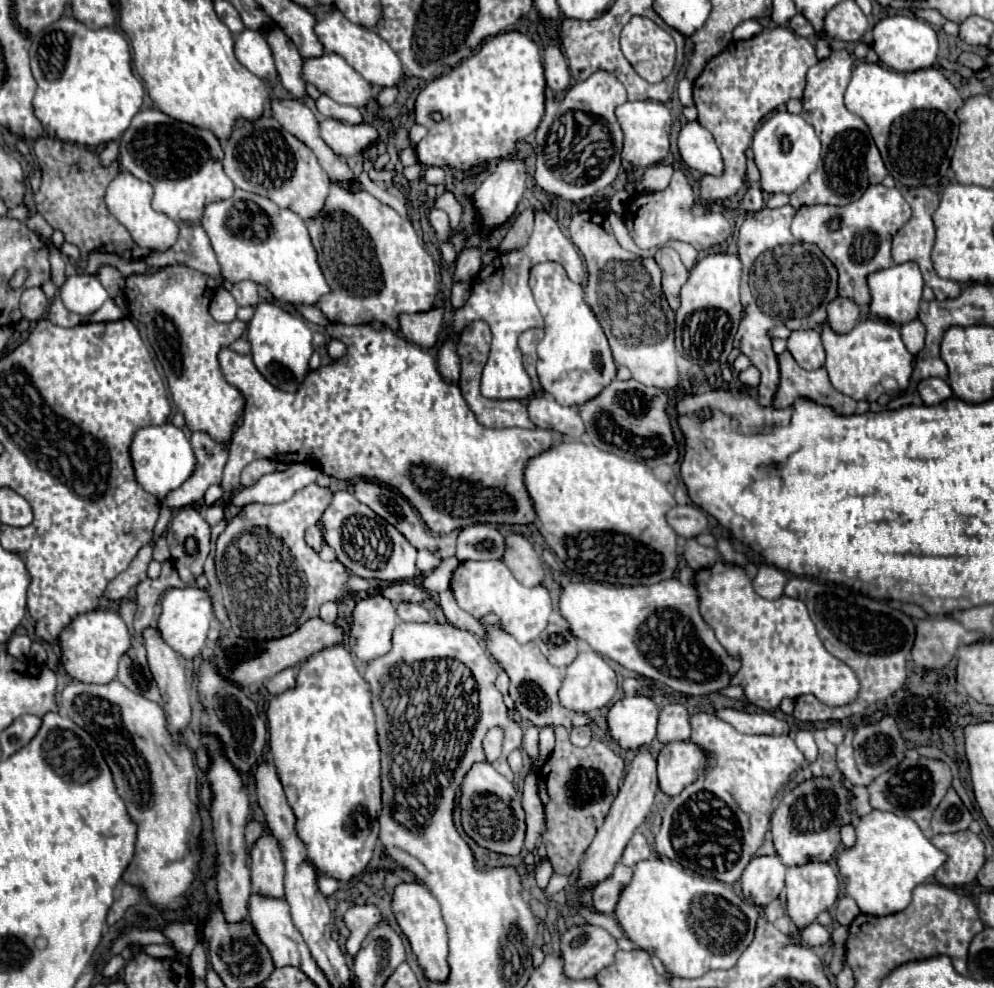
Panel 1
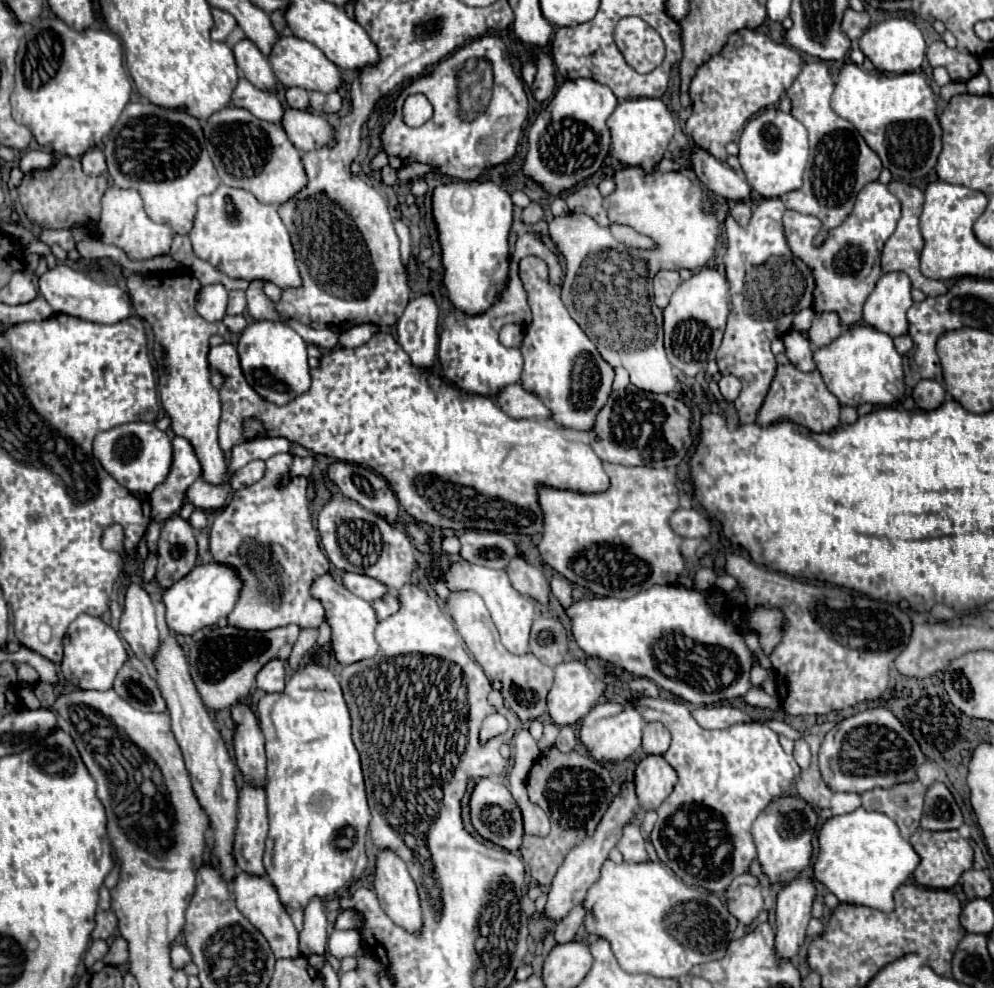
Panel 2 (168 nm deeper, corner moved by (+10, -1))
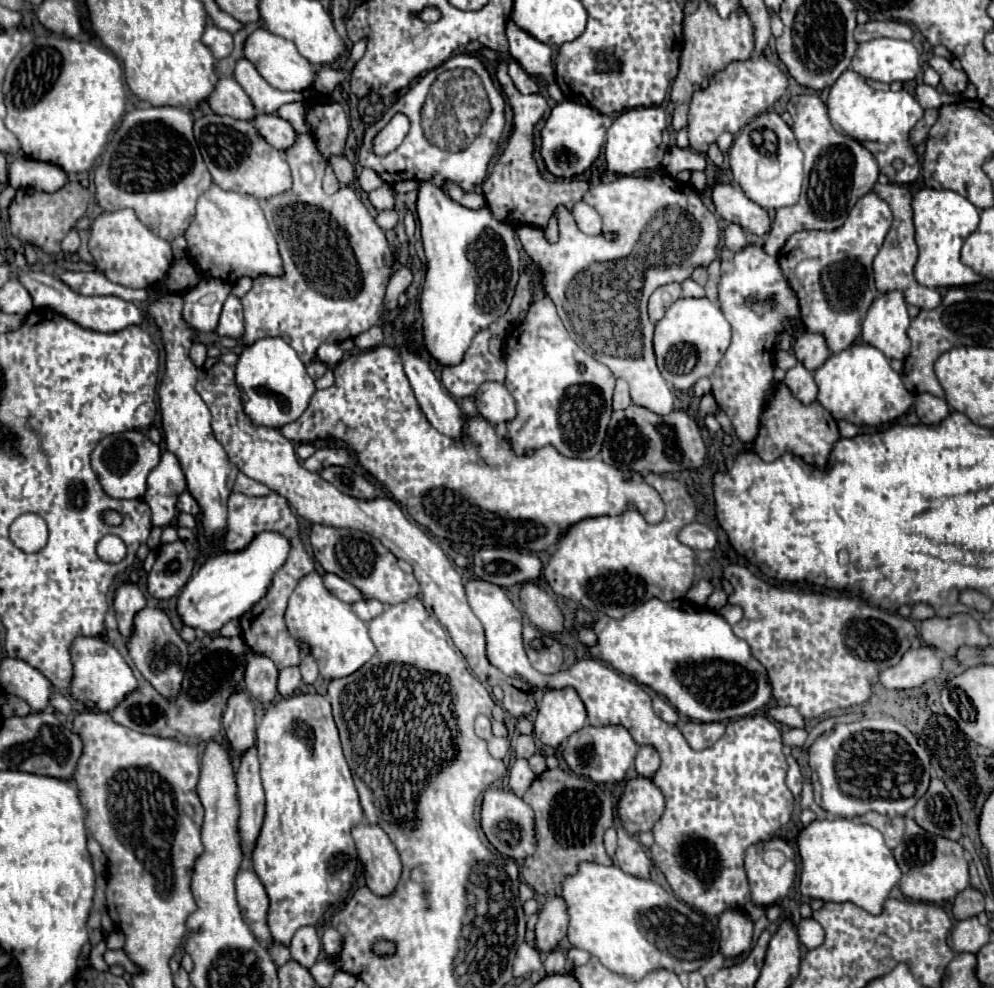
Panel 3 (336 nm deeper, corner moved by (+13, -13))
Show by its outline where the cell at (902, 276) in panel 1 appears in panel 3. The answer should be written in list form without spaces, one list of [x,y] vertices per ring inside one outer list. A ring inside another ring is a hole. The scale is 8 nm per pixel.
[[[891,290],[873,300],[863,322],[863,340],[879,348],[887,358],[903,360],[909,354],[907,302],[899,290]]]

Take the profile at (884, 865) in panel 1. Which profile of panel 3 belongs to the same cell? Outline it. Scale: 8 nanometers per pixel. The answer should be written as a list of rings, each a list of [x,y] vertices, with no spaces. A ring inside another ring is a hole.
[[[837,818],[837,820],[815,820],[799,834],[799,854],[803,860],[803,872],[801,872],[801,894],[811,898],[821,898],[823,902],[853,902],[859,908],[879,914],[883,910],[883,904],[891,892],[893,886],[901,880],[901,870],[895,864],[893,850],[887,848],[883,836],[879,830],[859,824],[849,818]]]

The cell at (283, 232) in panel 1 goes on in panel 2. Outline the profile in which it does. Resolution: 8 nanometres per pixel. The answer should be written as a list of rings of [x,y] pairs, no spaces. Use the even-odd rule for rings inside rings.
[[[220,184],[214,194],[202,196],[198,200],[198,212],[194,216],[194,228],[190,230],[190,240],[192,240],[192,250],[198,258],[206,260],[220,272],[232,276],[232,278],[244,278],[244,280],[256,280],[262,278],[266,282],[274,282],[280,288],[290,288],[302,284],[300,272],[296,268],[294,260],[294,250],[290,244],[290,234],[286,232],[286,226],[282,224],[276,206],[264,204],[256,200],[250,192],[232,188],[226,184]]]

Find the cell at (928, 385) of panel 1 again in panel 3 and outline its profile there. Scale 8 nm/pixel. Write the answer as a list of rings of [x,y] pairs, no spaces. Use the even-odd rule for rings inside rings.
[[[923,392],[915,398],[915,412],[923,424],[939,424],[951,410],[943,398]]]

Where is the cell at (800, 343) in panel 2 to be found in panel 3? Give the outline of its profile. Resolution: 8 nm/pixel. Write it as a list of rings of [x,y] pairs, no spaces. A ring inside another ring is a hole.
[[[797,362],[791,370],[787,370],[787,376],[783,380],[793,396],[801,400],[803,404],[809,404],[817,398],[817,386],[813,380],[813,372],[809,372],[801,362]]]

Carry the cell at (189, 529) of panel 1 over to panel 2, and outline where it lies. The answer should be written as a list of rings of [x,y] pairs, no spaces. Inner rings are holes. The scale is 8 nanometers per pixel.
[[[178,514],[166,520],[158,542],[158,568],[156,582],[170,588],[196,566],[196,538],[192,526]]]

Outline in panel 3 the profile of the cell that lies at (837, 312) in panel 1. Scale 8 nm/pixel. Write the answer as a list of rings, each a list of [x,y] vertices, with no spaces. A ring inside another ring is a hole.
[[[803,332],[801,338],[797,338],[793,344],[793,352],[797,360],[803,362],[805,368],[811,372],[819,368],[819,364],[823,364],[823,360],[827,360],[829,356],[829,348],[823,334],[813,334],[813,332]]]

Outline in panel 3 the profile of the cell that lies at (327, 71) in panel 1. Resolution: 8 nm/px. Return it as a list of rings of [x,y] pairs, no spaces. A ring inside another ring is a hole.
[[[255,30],[247,42],[245,42],[245,58],[249,58],[255,68],[259,70],[259,74],[273,86],[279,88],[283,92],[305,92],[309,88],[313,88],[315,84],[315,68],[311,66],[311,62],[301,56],[301,52],[295,48],[293,42],[271,34],[269,30]]]

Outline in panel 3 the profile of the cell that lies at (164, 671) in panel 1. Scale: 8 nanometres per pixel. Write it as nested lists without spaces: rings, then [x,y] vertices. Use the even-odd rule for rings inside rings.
[[[125,584],[125,586],[117,588],[115,600],[113,600],[113,608],[115,608],[117,624],[119,624],[119,634],[125,640],[129,640],[133,636],[133,632],[135,632],[135,616],[145,606],[147,606],[145,596],[141,594],[141,590],[137,586]]]

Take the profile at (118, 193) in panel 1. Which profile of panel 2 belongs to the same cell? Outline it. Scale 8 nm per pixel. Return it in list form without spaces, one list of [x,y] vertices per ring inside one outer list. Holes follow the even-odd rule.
[[[110,186],[102,196],[102,214],[98,222],[98,232],[100,232],[98,238],[102,242],[122,248],[130,260],[144,260],[168,254],[174,238],[174,232],[166,224],[156,224],[148,218],[142,206],[142,198],[136,190],[122,190],[116,186]]]

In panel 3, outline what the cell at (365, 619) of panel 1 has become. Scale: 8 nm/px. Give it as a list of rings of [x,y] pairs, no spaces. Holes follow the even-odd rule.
[[[311,572],[299,580],[289,598],[285,622],[291,636],[311,646],[311,654],[319,664],[319,674],[327,680],[345,678],[375,656],[375,646],[369,638],[367,624],[353,612],[349,604],[341,602],[325,588],[323,578],[317,572]]]

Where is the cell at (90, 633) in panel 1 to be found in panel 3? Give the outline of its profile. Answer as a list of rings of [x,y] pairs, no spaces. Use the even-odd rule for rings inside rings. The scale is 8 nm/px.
[[[77,636],[71,642],[71,662],[73,662],[73,680],[71,696],[83,702],[91,710],[111,712],[131,690],[137,688],[137,680],[123,660],[123,656],[113,648],[113,644],[95,636]]]

